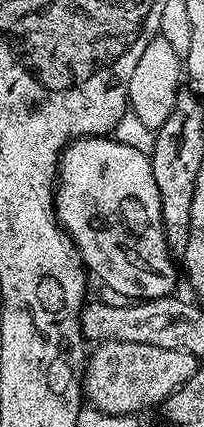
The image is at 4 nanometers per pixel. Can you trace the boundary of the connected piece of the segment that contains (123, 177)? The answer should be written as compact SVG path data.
M114 137L73 139L59 156L53 202L59 226L75 242L75 248L83 259L83 266L94 278L96 275L109 290L124 295L124 300L127 301L160 299L176 290L176 260L167 250L167 239L163 235L161 193L157 193L157 181L153 181L150 154L141 153L130 145L123 145Z

